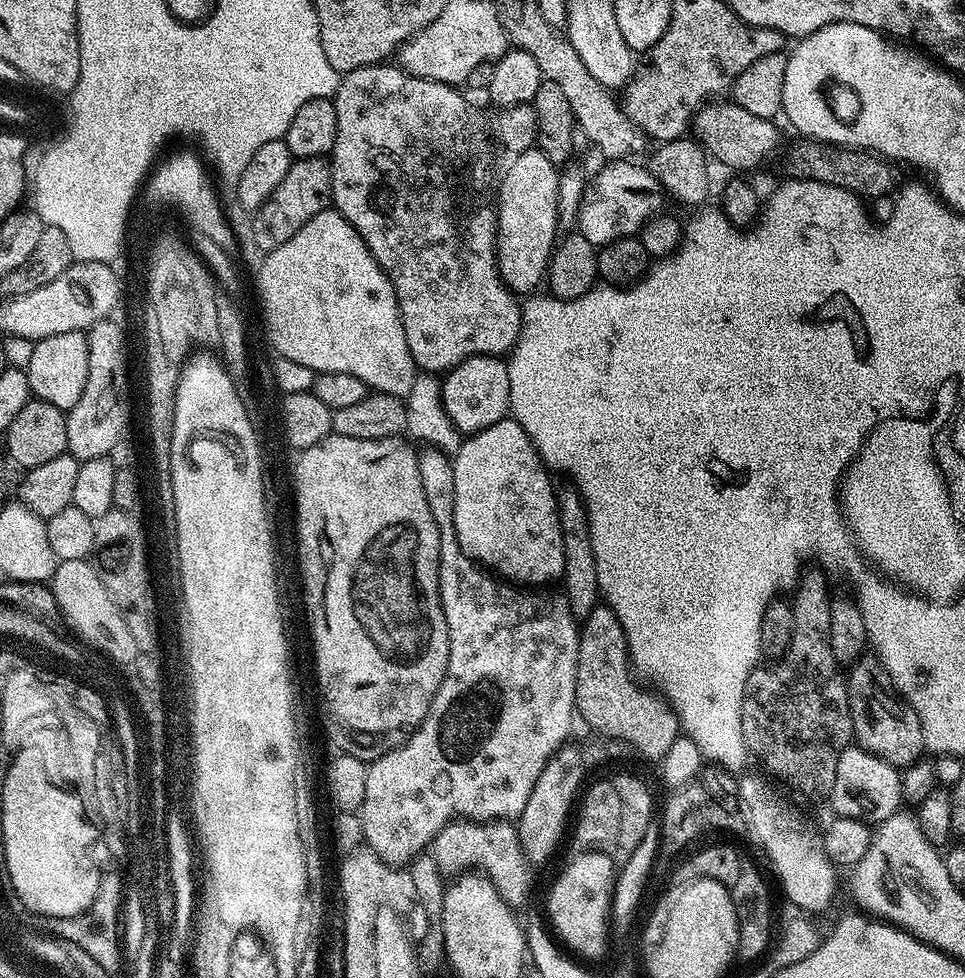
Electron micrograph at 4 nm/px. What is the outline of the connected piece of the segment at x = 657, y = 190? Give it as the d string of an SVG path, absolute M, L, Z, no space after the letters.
M618 160L608 162L603 165L600 171L591 177L590 183L584 192L584 197L581 199L578 230L584 235L590 243L603 246L621 240L624 236L636 236L640 229L653 219L661 211L660 208L666 201L666 193L660 187L660 183L656 181L655 176L647 167L644 168L640 162L627 162Z

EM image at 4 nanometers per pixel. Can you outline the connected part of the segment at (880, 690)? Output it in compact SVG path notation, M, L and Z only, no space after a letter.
M872 654L861 656L851 665L846 679L855 743L870 754L890 762L898 770L909 768L921 759L926 752L922 738L922 722L911 706L894 694L889 684L888 672L879 659Z

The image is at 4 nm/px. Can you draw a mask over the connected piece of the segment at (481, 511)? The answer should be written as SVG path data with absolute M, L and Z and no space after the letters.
M505 418L494 422L494 426L486 426L481 432L473 432L467 437L468 440L452 460L454 470L454 530L458 538L458 546L470 559L475 560L477 565L491 570L497 577L511 582L516 586L548 586L551 580L559 581L564 574L564 550L562 544L562 526L558 518L558 506L556 505L556 488L552 484L553 477L549 469L545 468L536 448L532 445L532 439L522 430L517 420Z

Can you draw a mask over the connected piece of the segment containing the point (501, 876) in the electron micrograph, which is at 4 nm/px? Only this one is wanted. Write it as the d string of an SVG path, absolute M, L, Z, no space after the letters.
M453 820L436 835L430 845L430 853L444 874L460 874L465 870L479 869L510 906L522 903L532 888L533 869L524 856L520 833L517 825L507 820Z

